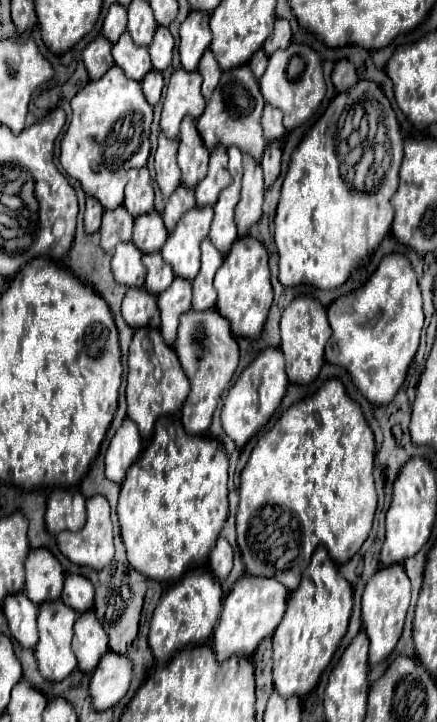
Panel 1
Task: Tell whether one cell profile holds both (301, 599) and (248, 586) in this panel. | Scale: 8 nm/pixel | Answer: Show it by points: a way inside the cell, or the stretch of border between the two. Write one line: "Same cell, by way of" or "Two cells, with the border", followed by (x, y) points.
Two cells, with the border (272, 638), (275, 629), (283, 620), (287, 608), (288, 598), (290, 598), (291, 593)

